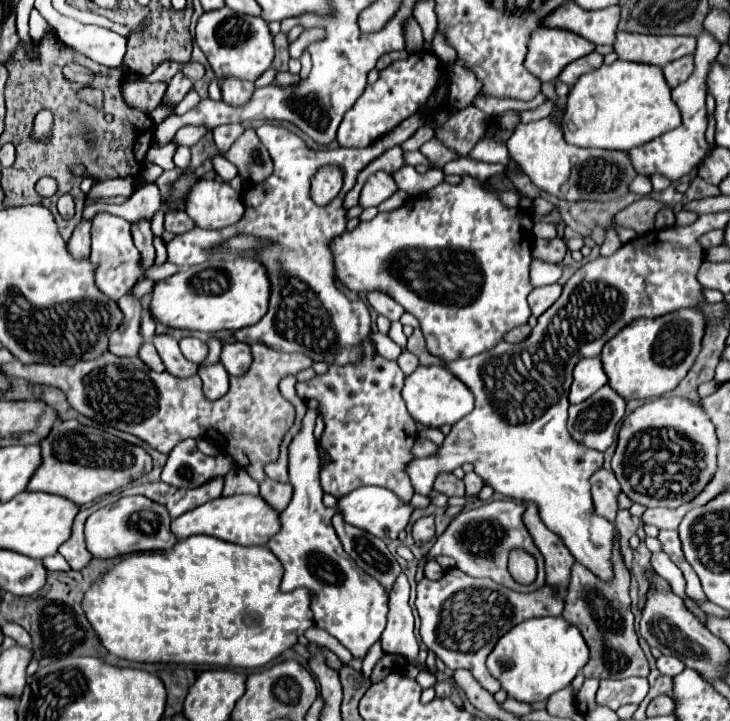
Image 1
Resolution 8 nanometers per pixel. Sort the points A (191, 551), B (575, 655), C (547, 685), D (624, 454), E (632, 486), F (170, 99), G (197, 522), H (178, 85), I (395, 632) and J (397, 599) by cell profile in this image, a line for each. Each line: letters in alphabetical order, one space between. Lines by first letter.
A
B C
D E
F H
G
I J

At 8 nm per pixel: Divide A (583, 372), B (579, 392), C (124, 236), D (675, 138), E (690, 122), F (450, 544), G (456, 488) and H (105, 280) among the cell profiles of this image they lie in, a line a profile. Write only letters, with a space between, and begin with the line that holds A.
A B
C H
D E
F
G

